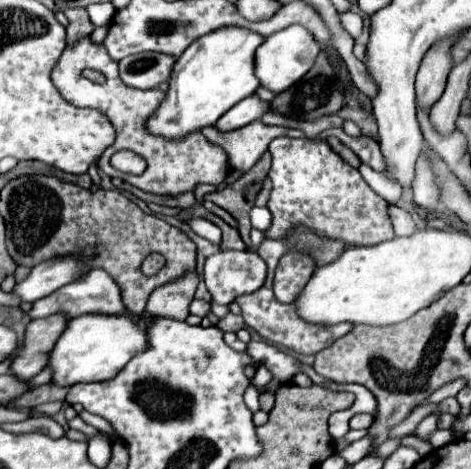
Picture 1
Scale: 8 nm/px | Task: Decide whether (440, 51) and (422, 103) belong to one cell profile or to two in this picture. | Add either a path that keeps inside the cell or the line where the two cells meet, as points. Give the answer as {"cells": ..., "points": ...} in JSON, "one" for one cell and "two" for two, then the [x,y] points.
{"cells":"one","points":[[425,100]]}

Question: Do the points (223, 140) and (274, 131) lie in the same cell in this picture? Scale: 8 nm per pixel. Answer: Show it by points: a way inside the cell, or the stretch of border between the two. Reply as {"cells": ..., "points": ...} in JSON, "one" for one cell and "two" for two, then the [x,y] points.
{"cells":"one","points":[[251,135]]}

